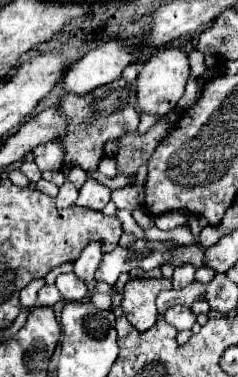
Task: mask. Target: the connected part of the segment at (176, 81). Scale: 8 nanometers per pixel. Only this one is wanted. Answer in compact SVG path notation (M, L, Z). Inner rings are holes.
M170 47L170 49L160 49L156 51L140 69L138 79L136 79L136 111L142 113L150 113L150 115L158 115L164 117L166 113L170 113L178 99L184 95L184 85L188 81L190 75L190 67L188 67L188 57L184 51L180 51L178 47Z

